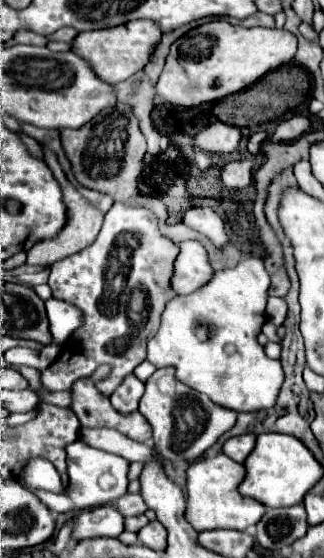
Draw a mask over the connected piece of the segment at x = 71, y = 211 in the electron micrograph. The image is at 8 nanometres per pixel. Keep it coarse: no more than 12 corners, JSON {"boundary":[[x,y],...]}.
{"boundary":[[57,155],[43,159],[61,183],[69,221],[59,237],[27,251],[27,263],[53,263],[89,247],[103,215],[71,185]]}

